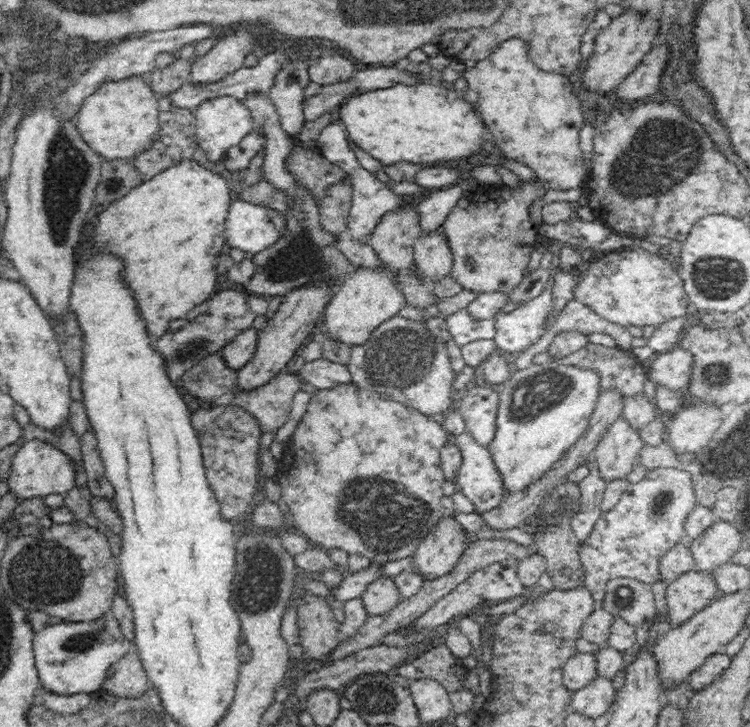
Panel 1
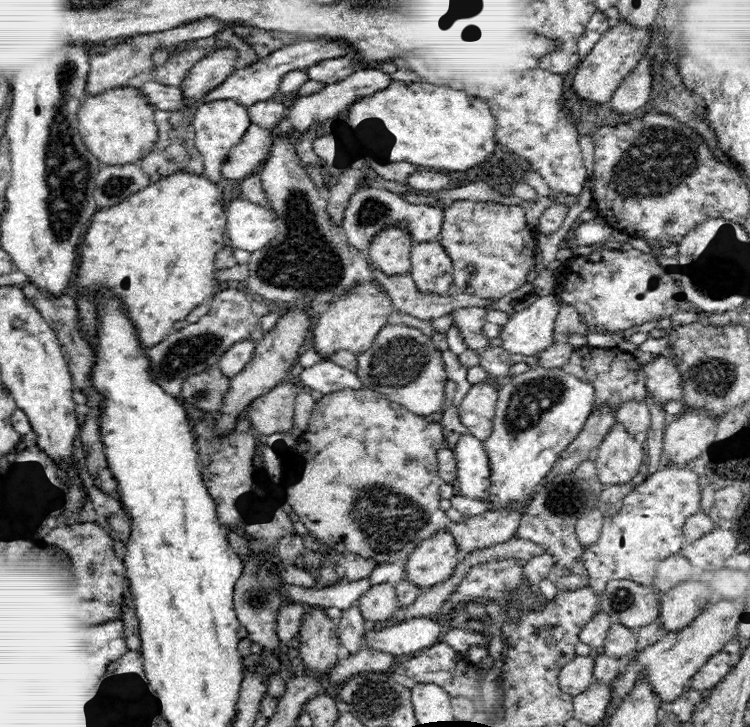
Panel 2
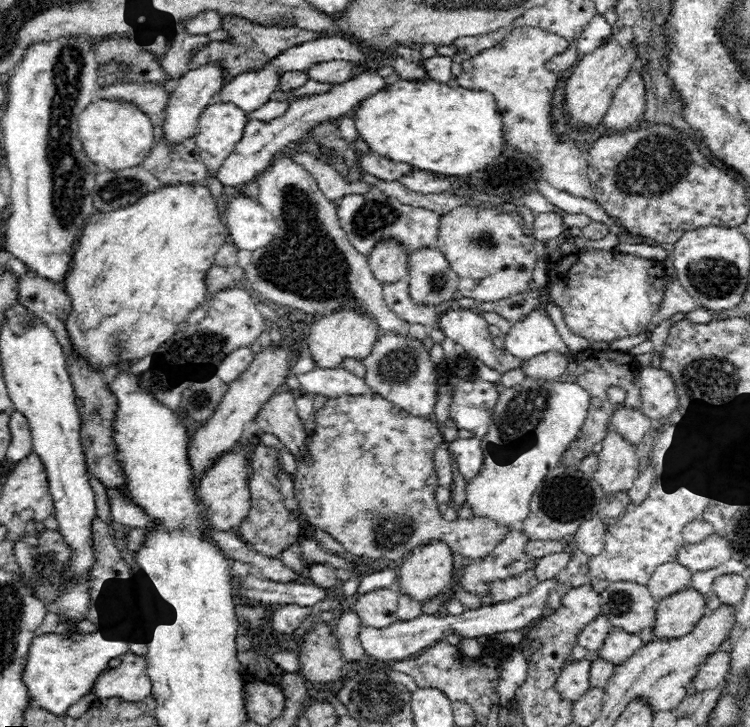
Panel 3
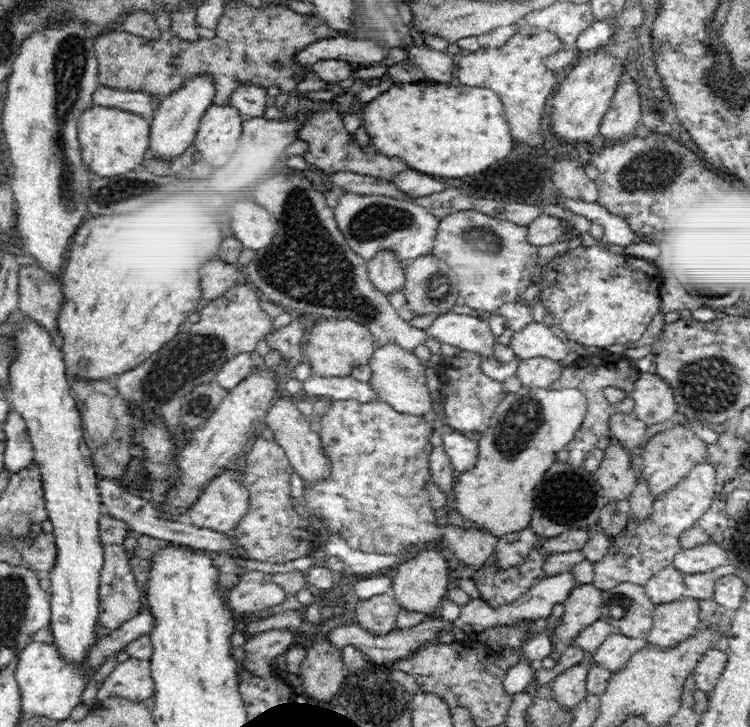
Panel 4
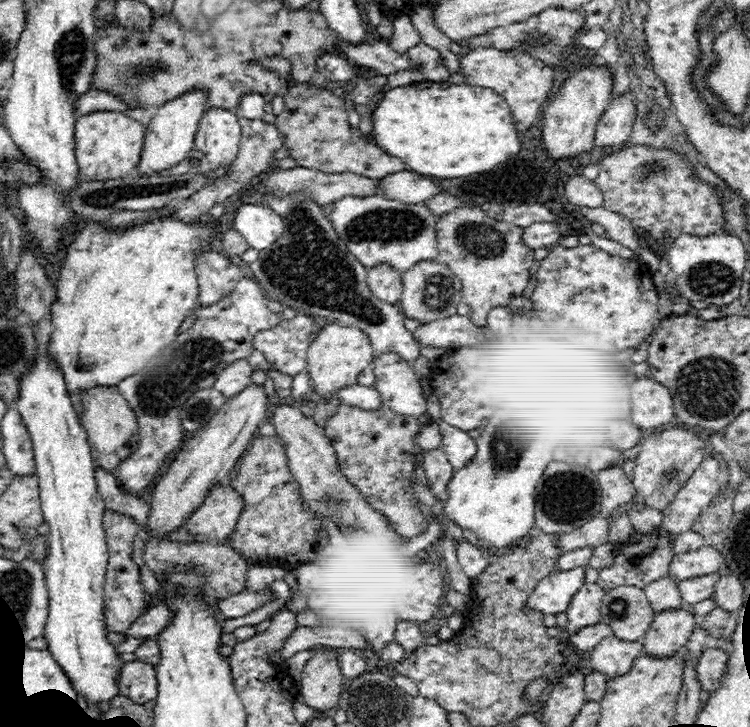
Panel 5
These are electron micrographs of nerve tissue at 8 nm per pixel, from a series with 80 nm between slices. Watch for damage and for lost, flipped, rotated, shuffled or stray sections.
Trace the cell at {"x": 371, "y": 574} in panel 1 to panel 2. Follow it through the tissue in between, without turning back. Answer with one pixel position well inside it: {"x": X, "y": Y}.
{"x": 341, "y": 596}

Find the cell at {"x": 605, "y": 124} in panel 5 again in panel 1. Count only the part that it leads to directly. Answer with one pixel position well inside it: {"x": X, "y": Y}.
{"x": 642, "y": 84}

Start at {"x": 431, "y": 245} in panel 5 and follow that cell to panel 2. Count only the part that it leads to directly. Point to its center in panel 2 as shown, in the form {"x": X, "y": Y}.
{"x": 370, "y": 210}

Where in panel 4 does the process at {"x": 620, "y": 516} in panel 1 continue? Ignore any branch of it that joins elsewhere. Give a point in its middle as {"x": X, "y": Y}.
{"x": 636, "y": 557}

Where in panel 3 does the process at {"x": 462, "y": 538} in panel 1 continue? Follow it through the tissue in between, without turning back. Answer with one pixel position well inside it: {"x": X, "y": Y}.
{"x": 429, "y": 570}

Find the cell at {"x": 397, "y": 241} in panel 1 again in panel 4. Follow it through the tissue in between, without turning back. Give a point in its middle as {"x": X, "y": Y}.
{"x": 386, "y": 273}

